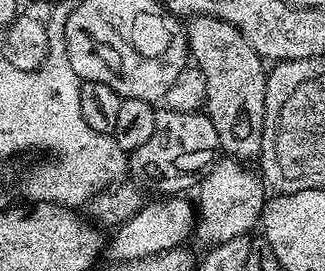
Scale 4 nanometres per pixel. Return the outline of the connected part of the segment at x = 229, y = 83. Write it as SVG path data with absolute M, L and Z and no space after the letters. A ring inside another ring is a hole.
M192 17L185 25L187 47L192 62L205 75L205 112L217 131L219 148L228 158L251 163L263 151L265 87L268 70L264 58L233 27L220 17Z

